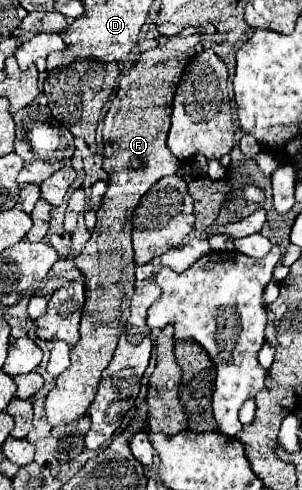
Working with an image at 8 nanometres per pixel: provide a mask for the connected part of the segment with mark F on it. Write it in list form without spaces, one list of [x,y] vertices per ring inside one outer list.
[[[187,35],[179,39],[171,39],[165,45],[157,45],[153,49],[147,49],[135,67],[121,77],[115,99],[111,101],[111,107],[103,119],[103,169],[109,175],[107,181],[107,191],[103,195],[103,203],[97,211],[97,225],[91,233],[91,239],[85,243],[81,253],[75,257],[75,267],[83,273],[85,277],[85,305],[81,313],[81,325],[79,325],[79,343],[71,349],[71,367],[65,369],[57,377],[57,385],[53,391],[49,391],[47,401],[45,401],[45,411],[47,411],[47,421],[55,425],[65,425],[81,419],[85,411],[89,409],[95,393],[97,393],[97,381],[101,377],[101,371],[105,365],[109,365],[113,351],[117,347],[117,337],[125,329],[125,321],[129,317],[129,297],[133,295],[133,285],[135,285],[135,261],[133,261],[133,247],[131,247],[131,215],[133,209],[137,207],[139,199],[155,185],[161,177],[175,175],[177,169],[183,165],[169,153],[167,147],[167,133],[171,127],[171,107],[173,107],[173,97],[177,91],[177,85],[181,81],[181,75],[185,71],[185,65],[189,59],[193,59],[199,51],[205,49],[203,43],[221,43],[225,37],[205,37],[205,35]]]

